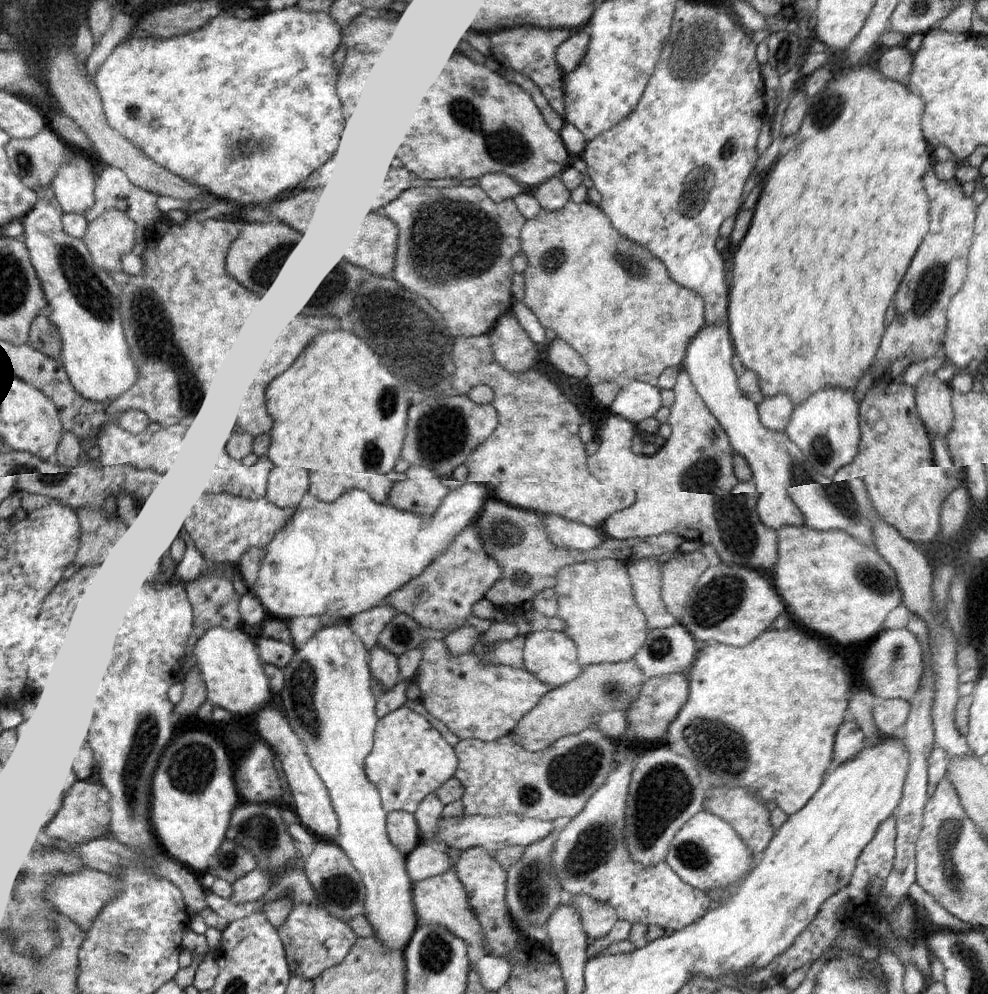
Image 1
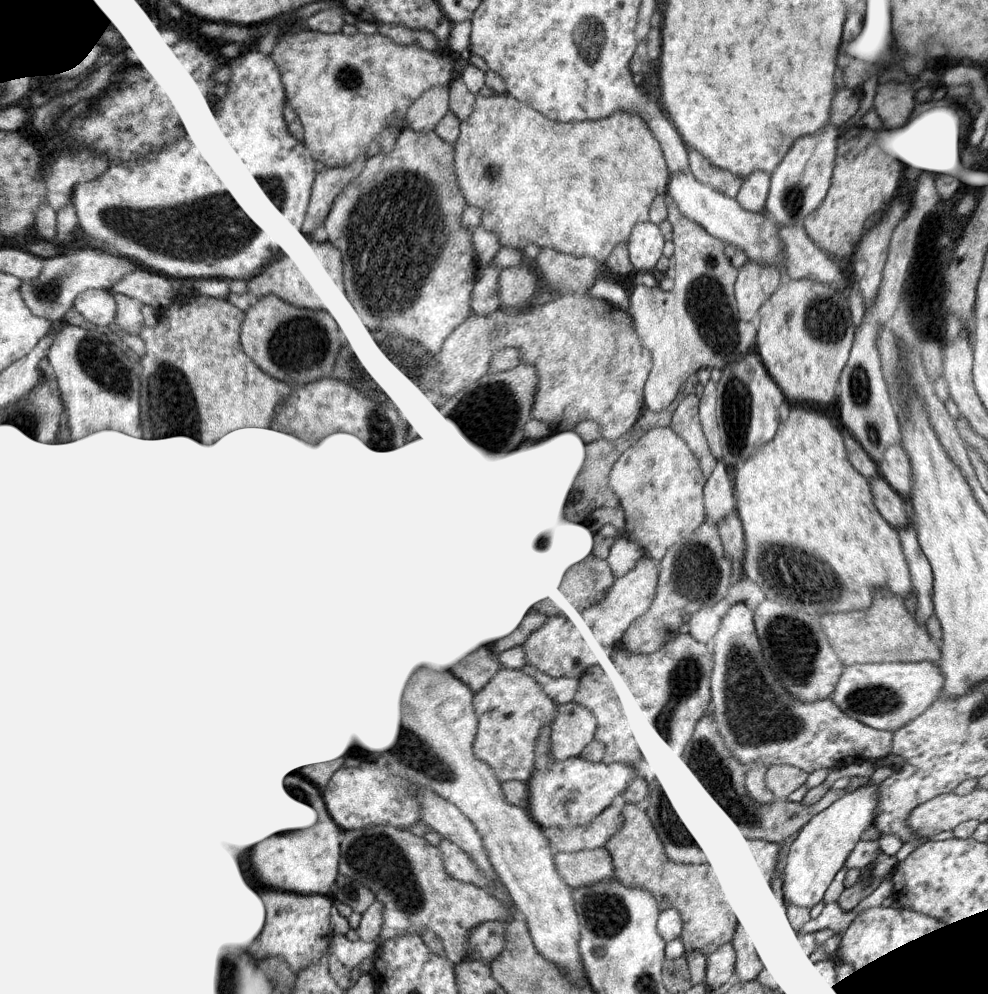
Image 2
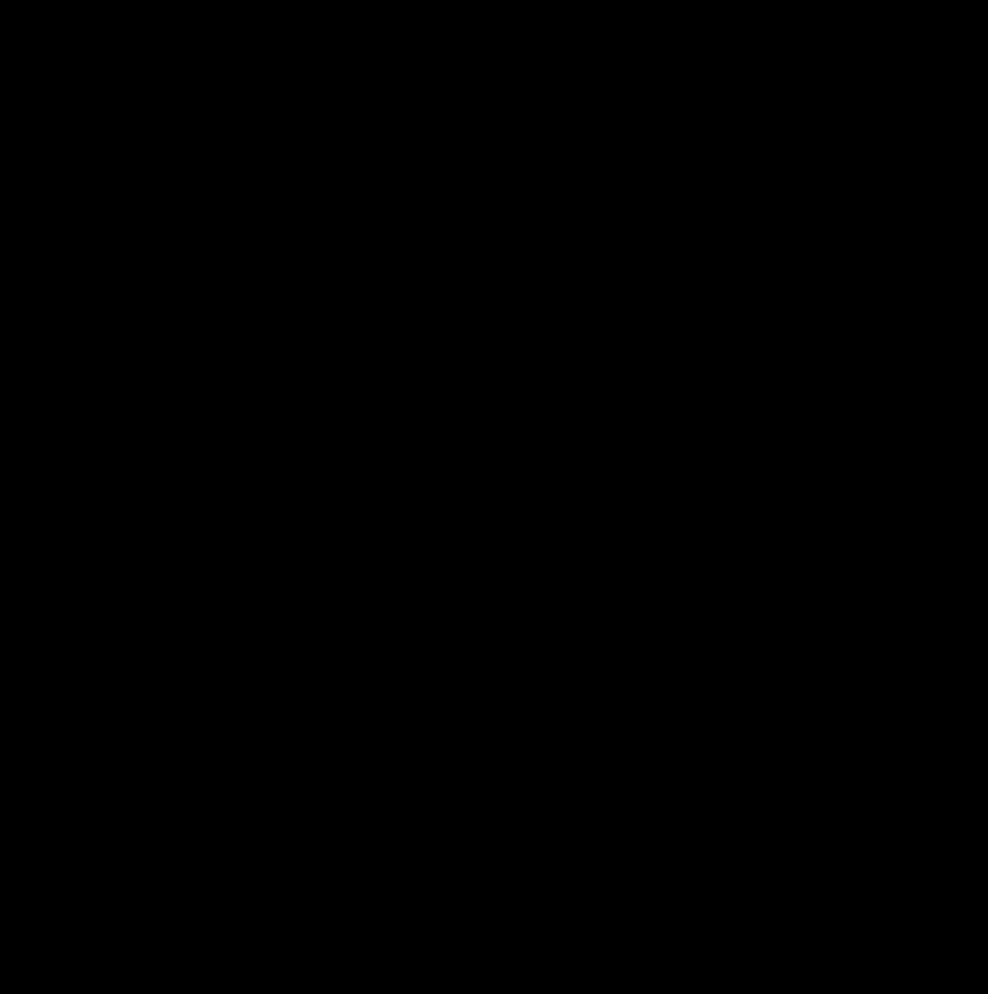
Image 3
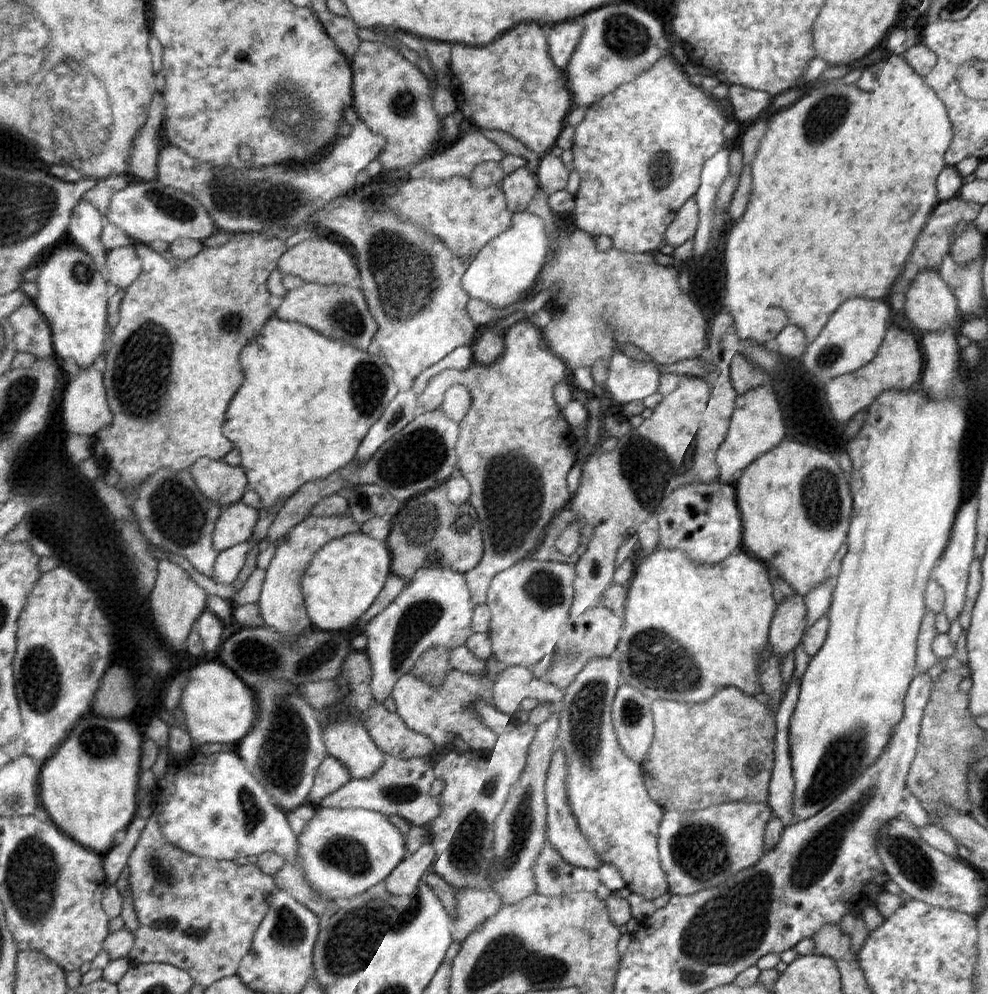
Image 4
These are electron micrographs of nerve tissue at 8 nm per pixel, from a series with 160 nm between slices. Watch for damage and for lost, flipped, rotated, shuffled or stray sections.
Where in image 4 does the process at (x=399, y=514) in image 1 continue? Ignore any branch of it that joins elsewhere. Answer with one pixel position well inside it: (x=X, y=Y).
(x=346, y=578)

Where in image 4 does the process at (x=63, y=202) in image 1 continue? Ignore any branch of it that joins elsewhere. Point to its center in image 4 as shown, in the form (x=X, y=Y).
(x=124, y=268)

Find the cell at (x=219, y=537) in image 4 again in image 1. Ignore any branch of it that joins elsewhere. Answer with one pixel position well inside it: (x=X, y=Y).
(x=288, y=485)

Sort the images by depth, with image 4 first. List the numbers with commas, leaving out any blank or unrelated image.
4, 2, 1

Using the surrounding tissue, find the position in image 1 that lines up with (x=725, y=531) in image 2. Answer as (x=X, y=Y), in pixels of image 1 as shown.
(x=655, y=671)

